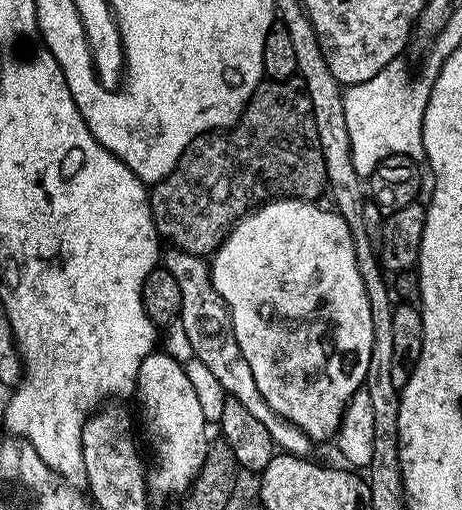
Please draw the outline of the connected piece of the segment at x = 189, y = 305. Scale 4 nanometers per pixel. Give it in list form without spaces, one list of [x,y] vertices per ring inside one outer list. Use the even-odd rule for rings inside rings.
[[[169,249],[169,252],[167,252],[166,255],[164,252],[163,265],[167,270],[169,270],[169,272],[171,273],[171,277],[175,277],[175,281],[179,285],[179,297],[181,298],[181,314],[179,316],[179,321],[183,325],[183,329],[187,329],[187,338],[189,338],[189,340],[191,341],[193,358],[198,359],[199,361],[203,361],[203,365],[207,365],[207,369],[211,369],[211,373],[214,375],[215,381],[219,381],[219,385],[223,385],[223,389],[225,390],[226,396],[228,396],[228,398],[234,399],[235,401],[239,401],[240,403],[242,403],[243,406],[249,412],[251,412],[251,414],[253,414],[256,417],[256,419],[259,420],[259,422],[262,423],[262,425],[264,425],[264,427],[266,427],[267,433],[271,433],[271,437],[273,438],[274,448],[276,448],[278,452],[287,455],[299,455],[302,457],[312,456],[314,454],[312,452],[313,447],[315,447],[314,440],[309,439],[308,437],[306,437],[306,435],[304,435],[304,433],[302,433],[299,430],[299,428],[293,426],[293,424],[291,423],[288,423],[286,419],[283,418],[282,415],[280,415],[279,413],[275,413],[271,409],[271,405],[267,405],[267,401],[263,397],[263,393],[259,393],[259,385],[255,385],[255,377],[251,373],[251,365],[247,365],[247,357],[243,357],[243,353],[239,349],[239,341],[235,341],[235,329],[233,328],[233,322],[231,321],[231,317],[229,316],[229,309],[228,307],[226,307],[225,302],[223,302],[223,300],[221,300],[221,298],[219,297],[219,293],[215,290],[215,288],[213,288],[213,272],[211,270],[210,264],[206,262],[206,260],[202,258],[202,256],[192,255],[191,253],[187,253],[186,251]]]

